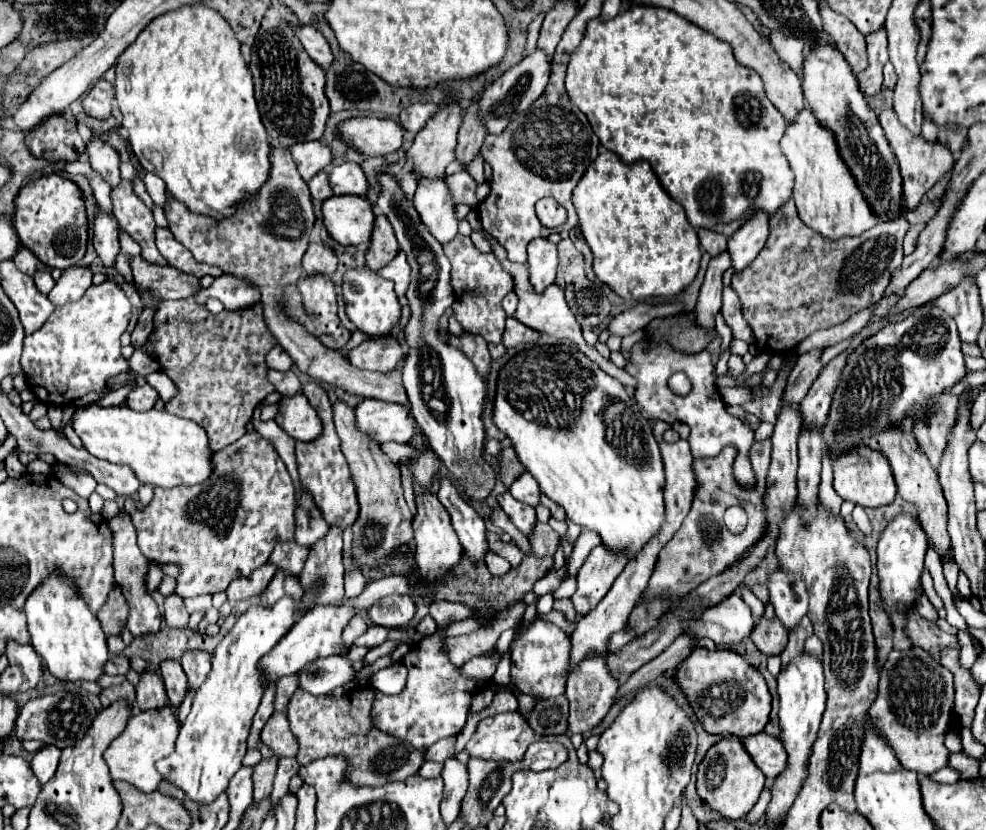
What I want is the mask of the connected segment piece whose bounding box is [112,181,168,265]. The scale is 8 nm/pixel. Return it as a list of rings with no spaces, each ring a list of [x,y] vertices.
[[[122,181],[120,187],[116,187],[112,191],[112,203],[114,203],[114,217],[116,217],[118,225],[142,247],[144,259],[148,259],[148,263],[168,265],[168,261],[160,255],[160,251],[156,249],[156,243],[154,243],[156,241],[154,215],[134,195],[130,181]]]

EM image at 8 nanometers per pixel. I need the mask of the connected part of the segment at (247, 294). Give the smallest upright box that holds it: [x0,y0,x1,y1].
[196,275,260,311]

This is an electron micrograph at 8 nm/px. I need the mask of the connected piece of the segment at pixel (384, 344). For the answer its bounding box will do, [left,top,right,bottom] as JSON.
[348,337,402,373]

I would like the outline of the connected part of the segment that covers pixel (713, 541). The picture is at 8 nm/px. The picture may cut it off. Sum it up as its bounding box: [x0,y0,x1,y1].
[638,439,772,603]

